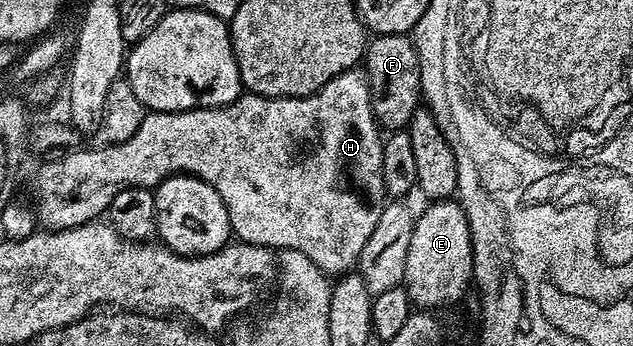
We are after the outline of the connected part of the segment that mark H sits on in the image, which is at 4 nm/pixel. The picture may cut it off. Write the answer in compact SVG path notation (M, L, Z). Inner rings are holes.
M360 70L344 71L339 77L335 77L327 85L323 85L313 95L303 95L296 99L270 99L267 95L242 94L234 103L228 103L225 107L196 107L194 111L154 111L146 114L143 125L127 141L112 145L100 145L90 151L73 149L63 157L61 161L41 163L38 166L37 176L33 179L33 199L37 202L35 216L42 228L50 231L62 231L67 227L78 227L83 223L92 223L98 217L104 216L109 210L115 193L132 187L148 187L156 189L164 179L170 179L173 175L193 175L202 179L207 185L219 193L223 205L227 205L229 225L232 234L240 242L250 243L256 247L270 249L284 249L298 251L303 257L311 257L320 271L330 277L340 277L352 272L358 266L363 245L367 245L367 237L371 237L380 214L387 204L385 186L383 185L383 142L382 132L377 126L377 118L373 116L371 109L371 97L369 96L369 83Z

